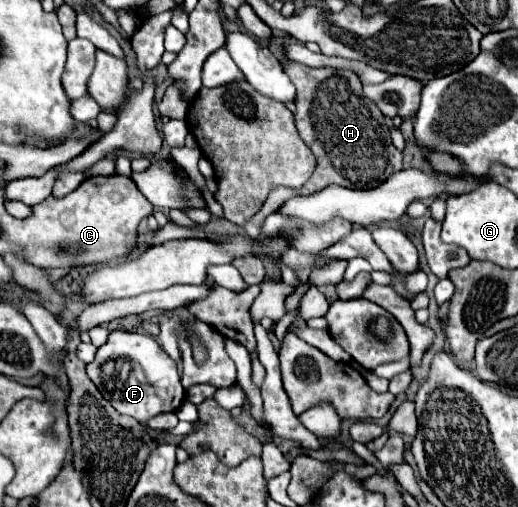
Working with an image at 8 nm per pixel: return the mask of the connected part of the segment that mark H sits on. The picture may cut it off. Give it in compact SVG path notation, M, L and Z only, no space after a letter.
M287 61L283 69L291 83L297 87L295 123L301 139L317 159L317 169L311 175L311 181L303 185L303 189L291 191L287 187L279 187L267 197L265 205L244 226L245 233L253 239L261 234L263 222L271 211L279 203L287 201L287 197L293 193L313 193L331 183L349 189L371 189L383 183L391 173L399 171L403 161L403 155L391 141L383 113L379 113L379 107L363 95L361 81L355 73L337 71L331 67L313 69L293 61Z

